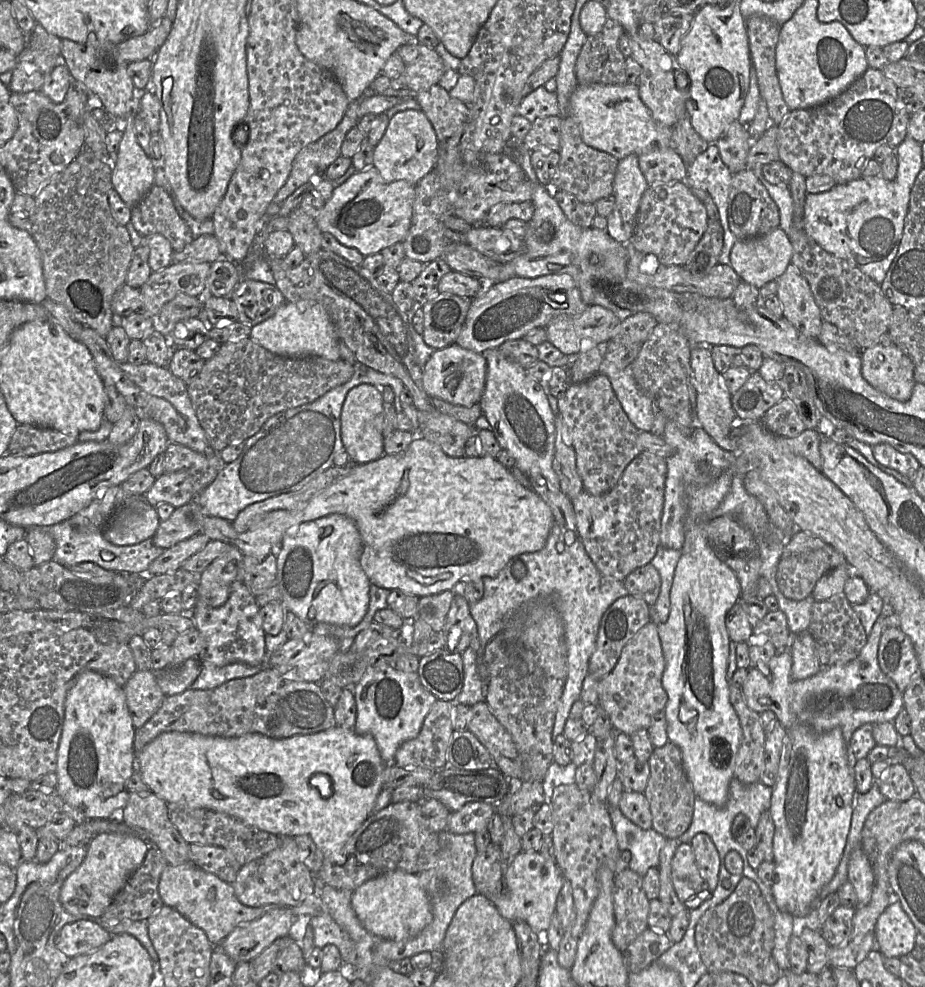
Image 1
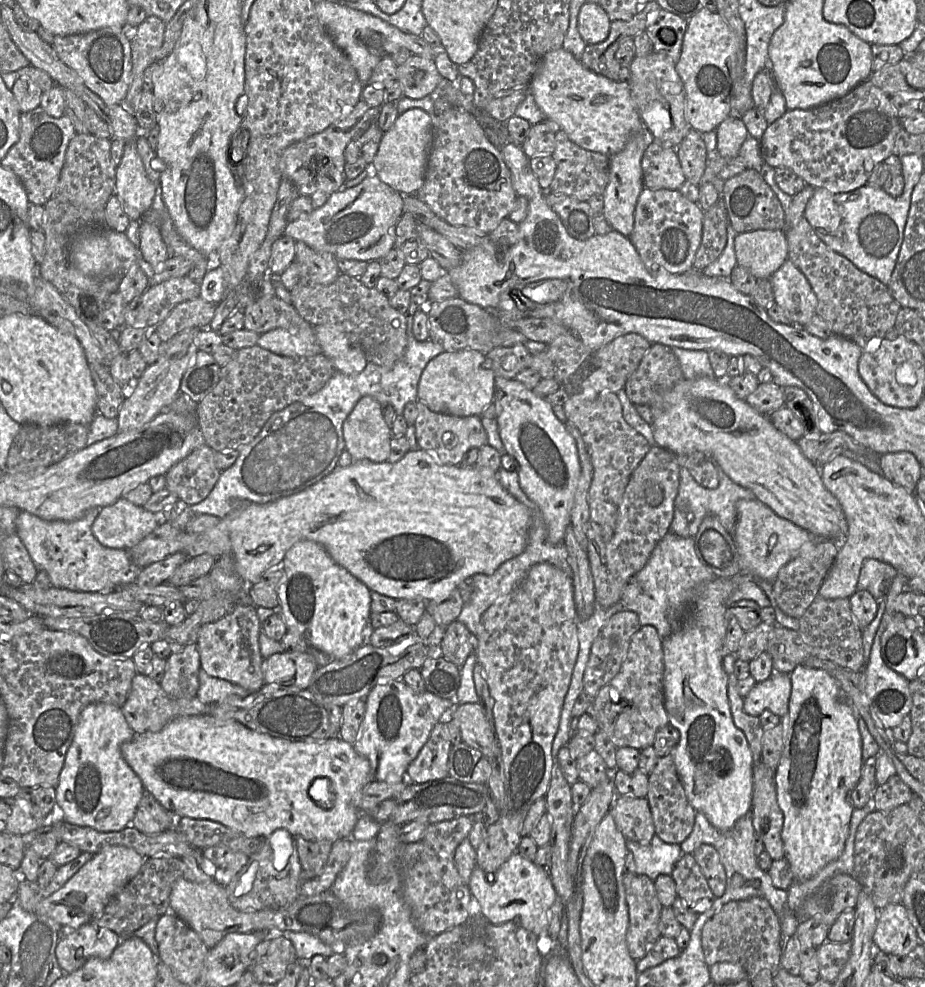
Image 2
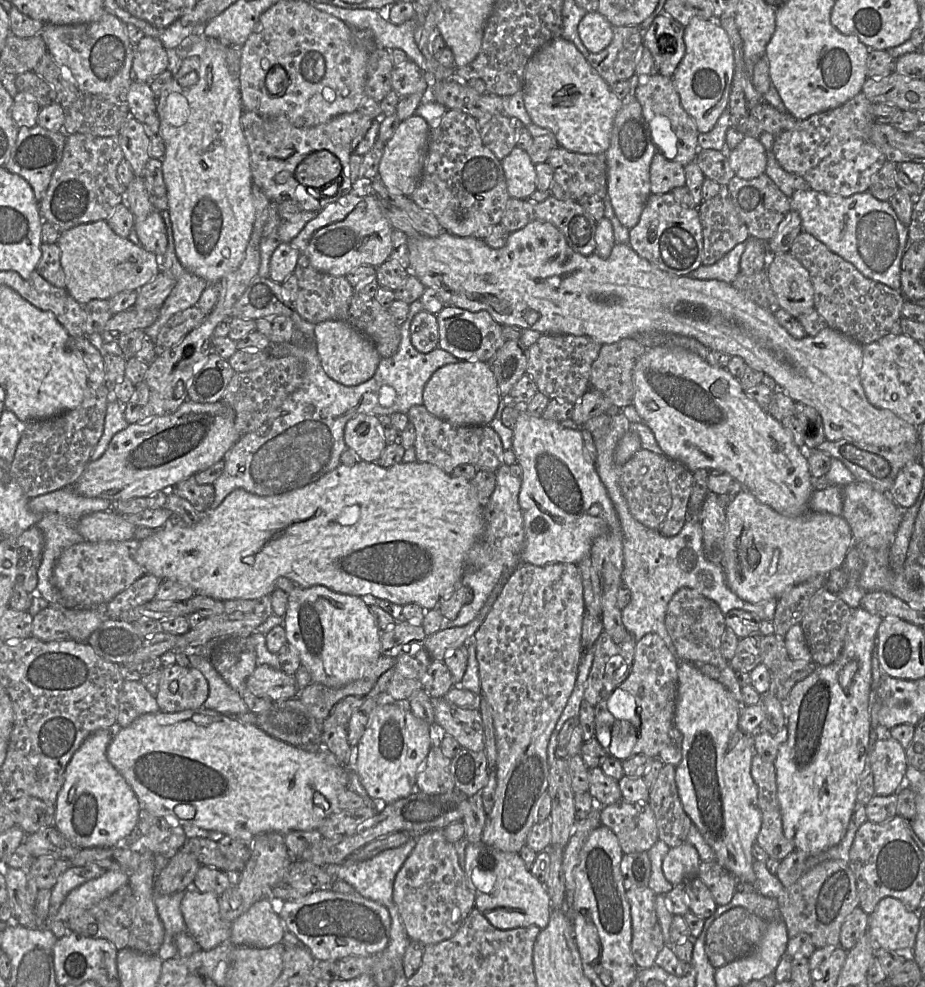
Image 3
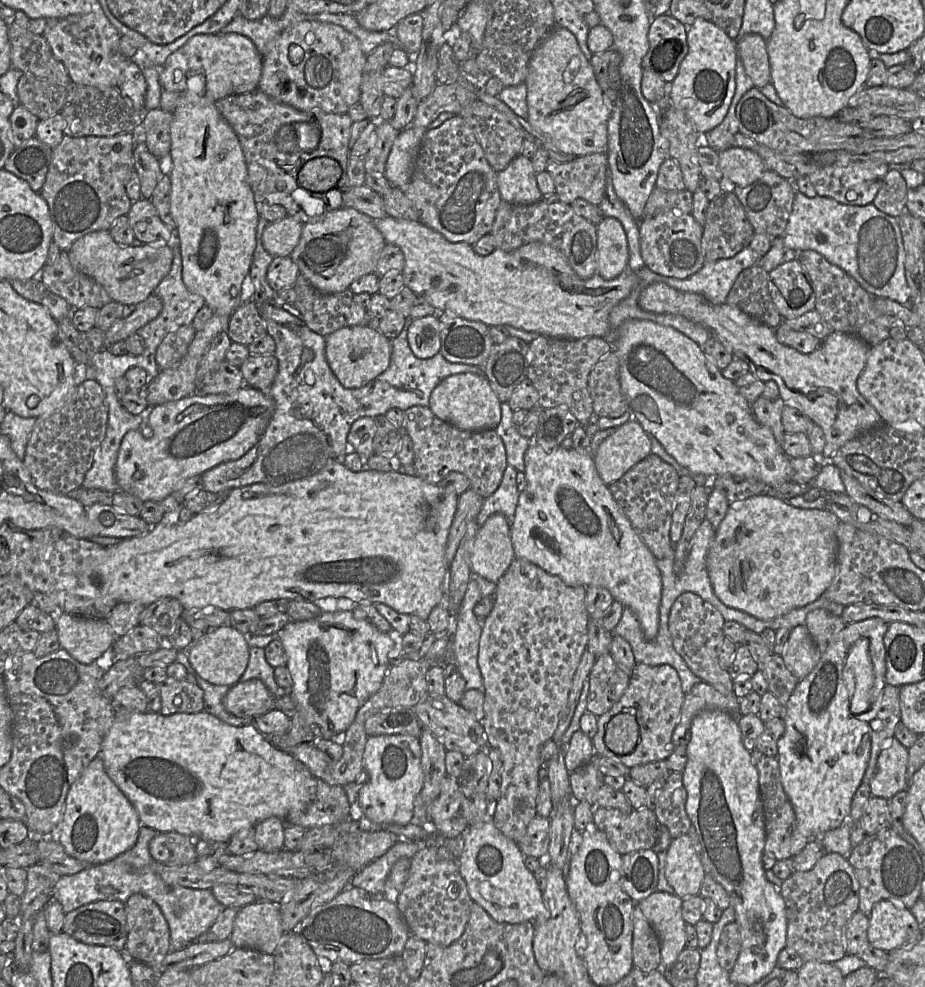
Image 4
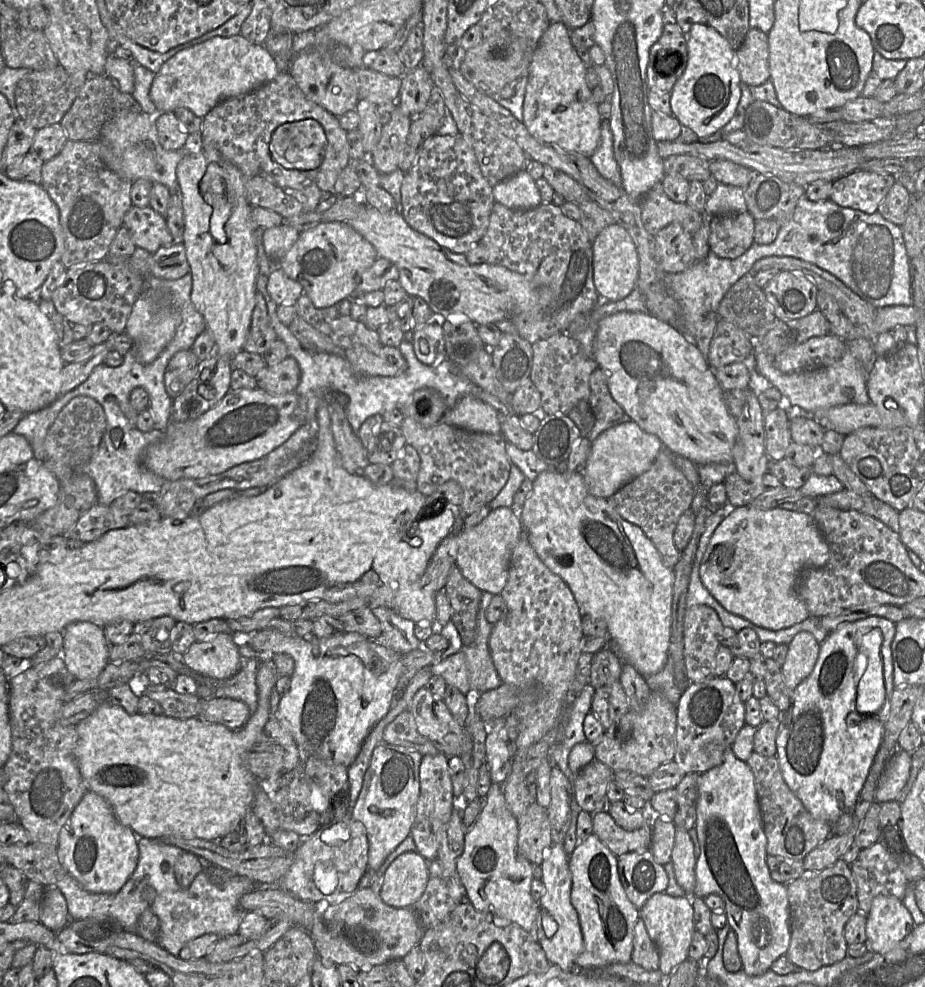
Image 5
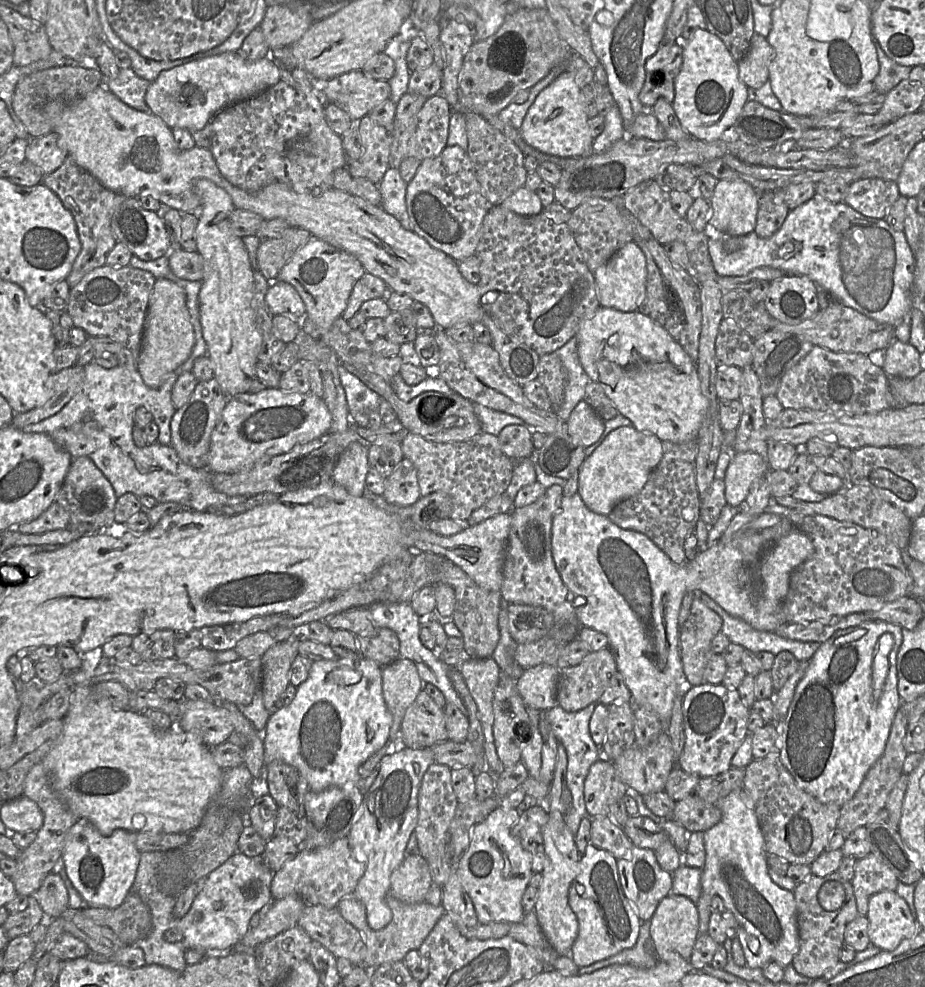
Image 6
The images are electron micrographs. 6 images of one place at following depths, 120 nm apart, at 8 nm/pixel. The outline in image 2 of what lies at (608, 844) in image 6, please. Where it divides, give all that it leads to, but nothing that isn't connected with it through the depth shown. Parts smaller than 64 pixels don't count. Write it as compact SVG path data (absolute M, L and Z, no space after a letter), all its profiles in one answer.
M616 795L609 813L626 840L648 844L655 835L647 798Z

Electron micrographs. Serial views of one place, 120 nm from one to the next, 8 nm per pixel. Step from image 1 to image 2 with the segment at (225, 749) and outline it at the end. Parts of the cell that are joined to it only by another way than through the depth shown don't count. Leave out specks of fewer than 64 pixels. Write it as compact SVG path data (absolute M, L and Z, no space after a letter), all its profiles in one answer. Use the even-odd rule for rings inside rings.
M196 715L196 716L182 716L178 718L174 718L170 722L168 722L161 730L157 732L146 732L143 734L135 735L135 737L125 742L121 745L121 753L125 761L128 763L128 765L134 770L134 772L139 776L139 778L142 781L142 784L146 790L148 790L155 798L156 800L167 810L172 812L174 814L174 821L178 821L175 817L190 817L194 819L209 819L212 821L219 822L233 830L236 830L238 832L243 833L244 835L248 837L266 837L272 838L278 837L277 835L285 835L289 838L296 837L296 836L302 836L306 840L312 840L312 841L318 841L318 840L328 840L332 843L341 840L341 839L348 839L351 838L353 829L359 819L360 816L360 803L362 800L362 795L365 787L373 780L372 770L369 761L367 758L363 757L362 755L358 754L356 750L354 749L354 746L352 744L347 743L346 741L342 740L340 737L331 737L323 741L314 741L314 742L301 742L301 741L288 741L281 738L272 737L267 734L259 733L256 731L253 731L246 726L242 725L241 723L238 723L236 721L223 721L218 720L214 718L211 715ZM319 782L329 782L330 783L330 804L324 805L320 800L321 793L318 793L317 791L313 791L313 788L316 784L323 784L325 783L319 783Z

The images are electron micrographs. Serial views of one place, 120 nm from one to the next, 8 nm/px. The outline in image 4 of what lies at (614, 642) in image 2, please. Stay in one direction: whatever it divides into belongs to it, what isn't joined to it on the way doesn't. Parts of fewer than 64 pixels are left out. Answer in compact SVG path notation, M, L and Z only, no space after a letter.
M609 652L596 658L589 680L587 710L600 716L624 694L629 683L629 675L616 664Z

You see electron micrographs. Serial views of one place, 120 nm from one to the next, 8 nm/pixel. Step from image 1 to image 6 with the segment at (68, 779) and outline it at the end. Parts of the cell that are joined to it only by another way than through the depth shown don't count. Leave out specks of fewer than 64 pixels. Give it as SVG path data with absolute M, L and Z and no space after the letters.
M83 818L78 819L66 834L62 853L66 873L89 907L116 908L131 892L141 858L141 852L135 845L137 834L116 829L104 836Z

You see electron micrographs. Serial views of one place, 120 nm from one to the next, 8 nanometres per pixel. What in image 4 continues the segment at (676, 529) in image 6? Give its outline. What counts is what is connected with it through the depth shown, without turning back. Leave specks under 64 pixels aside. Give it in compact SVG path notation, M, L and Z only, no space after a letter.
M651 453L608 486L622 513L656 559L674 555L670 528L679 476L673 466Z

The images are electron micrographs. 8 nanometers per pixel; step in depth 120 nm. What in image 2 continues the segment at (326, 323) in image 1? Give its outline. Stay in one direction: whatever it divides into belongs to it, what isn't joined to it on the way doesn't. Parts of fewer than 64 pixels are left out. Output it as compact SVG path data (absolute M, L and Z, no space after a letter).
M277 328L263 333L257 345L274 354L285 357L300 357L322 354L318 342L306 342L285 329Z

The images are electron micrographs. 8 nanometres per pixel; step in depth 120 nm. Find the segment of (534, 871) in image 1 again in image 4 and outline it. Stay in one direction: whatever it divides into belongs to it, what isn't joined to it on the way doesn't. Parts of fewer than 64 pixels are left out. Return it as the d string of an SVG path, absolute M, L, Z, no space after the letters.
M492 820L468 826L463 839L463 852L458 860L460 874L472 900L494 921L508 924L543 923L550 918L543 892L534 874L526 868L518 843L502 834Z

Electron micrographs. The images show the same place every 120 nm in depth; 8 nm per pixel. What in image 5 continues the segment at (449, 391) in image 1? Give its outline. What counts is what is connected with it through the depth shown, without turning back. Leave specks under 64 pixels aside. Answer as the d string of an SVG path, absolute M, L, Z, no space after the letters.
M464 396L444 414L442 422L468 432L501 434L497 411L473 396Z

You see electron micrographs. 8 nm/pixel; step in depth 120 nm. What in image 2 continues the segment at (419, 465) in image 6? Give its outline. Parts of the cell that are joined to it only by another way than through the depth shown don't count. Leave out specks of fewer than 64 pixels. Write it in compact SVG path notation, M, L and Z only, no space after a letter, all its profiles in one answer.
M422 401L416 402L417 418L415 421L418 447L432 453L436 459L447 465L459 465L465 453L472 448L488 444L487 433L480 416L459 417L437 413L430 410Z

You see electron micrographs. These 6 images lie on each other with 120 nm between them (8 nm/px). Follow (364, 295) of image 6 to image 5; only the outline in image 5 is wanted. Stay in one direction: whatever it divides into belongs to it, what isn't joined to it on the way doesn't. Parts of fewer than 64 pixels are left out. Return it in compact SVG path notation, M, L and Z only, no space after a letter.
M378 257L373 265L363 273L353 296L348 299L355 301L359 295L383 290L391 282L399 280L399 270L396 265L386 258Z

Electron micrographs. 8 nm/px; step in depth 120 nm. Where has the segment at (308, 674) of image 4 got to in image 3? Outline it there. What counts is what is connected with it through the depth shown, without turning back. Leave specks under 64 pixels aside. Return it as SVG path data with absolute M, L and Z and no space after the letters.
M322 585L294 587L288 595L283 626L287 643L297 650L301 665L309 672L311 681L327 687L339 688L359 679L381 655L381 630L363 598L338 593Z

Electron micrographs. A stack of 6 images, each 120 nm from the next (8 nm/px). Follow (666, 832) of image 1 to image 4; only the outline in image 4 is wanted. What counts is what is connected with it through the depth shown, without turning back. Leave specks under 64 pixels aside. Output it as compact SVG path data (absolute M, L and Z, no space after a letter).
M670 772L656 796L656 804L651 808L658 824L668 830L672 839L686 835L692 826L685 809L686 799L682 773Z

